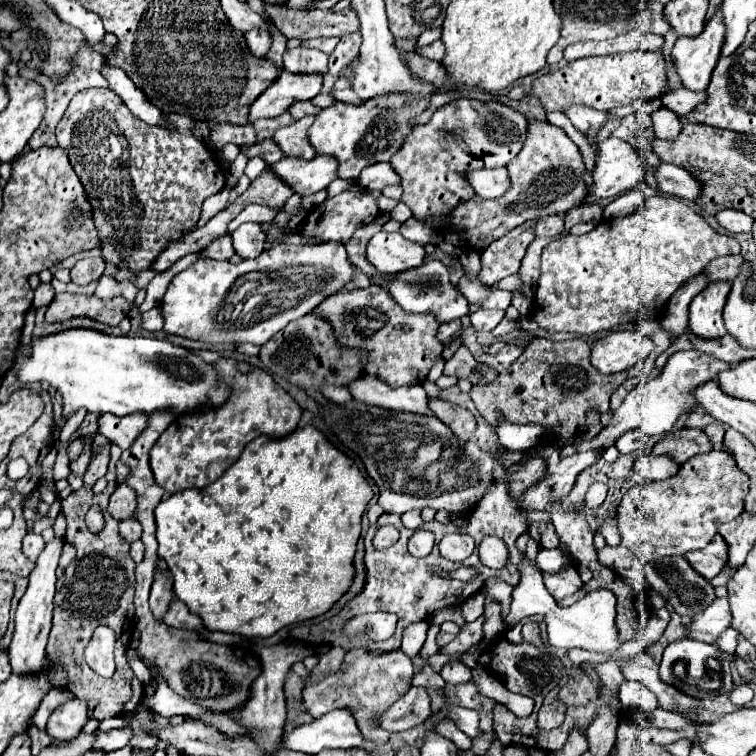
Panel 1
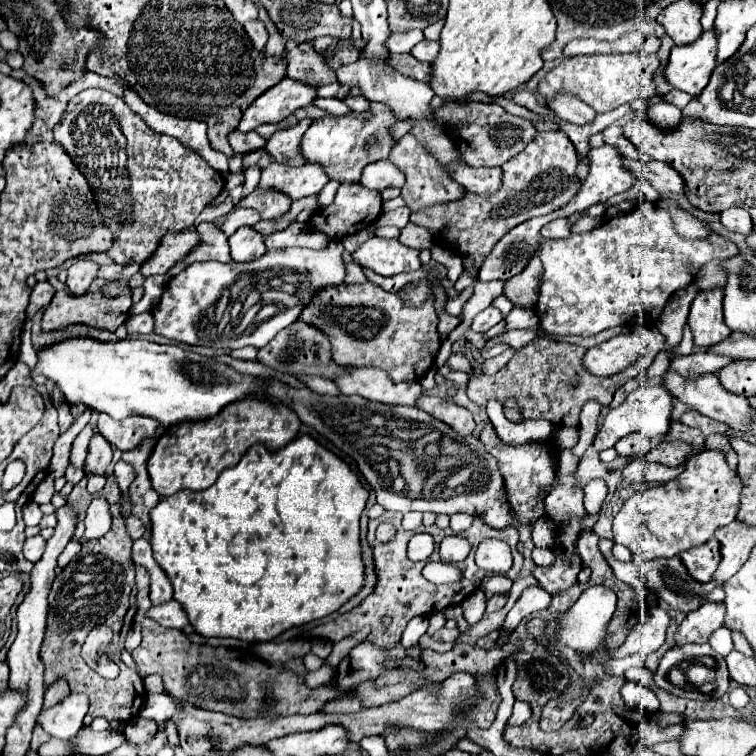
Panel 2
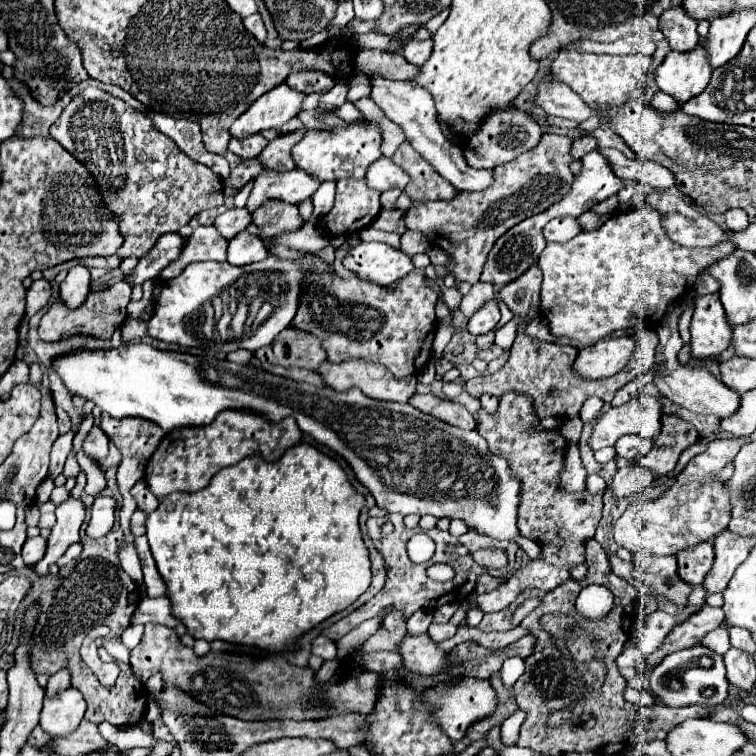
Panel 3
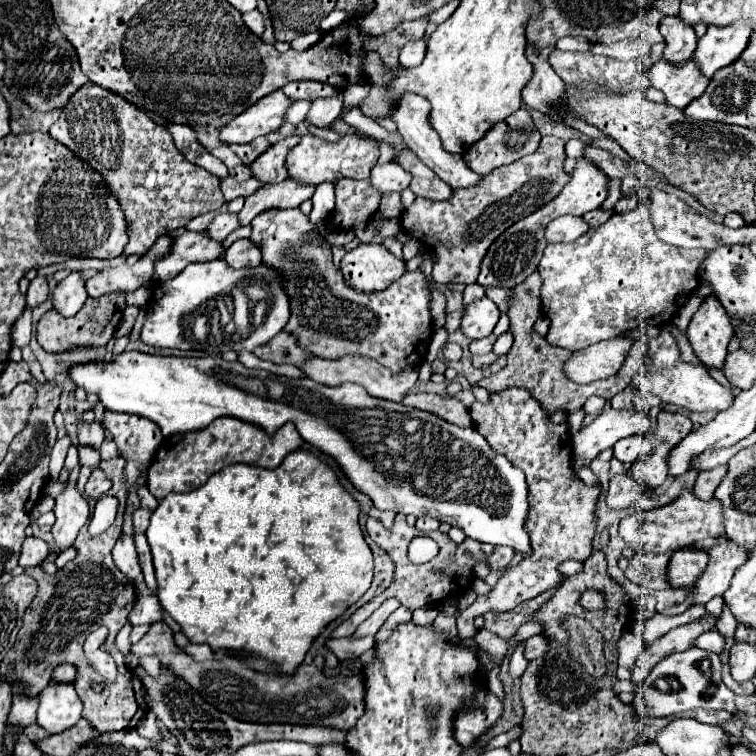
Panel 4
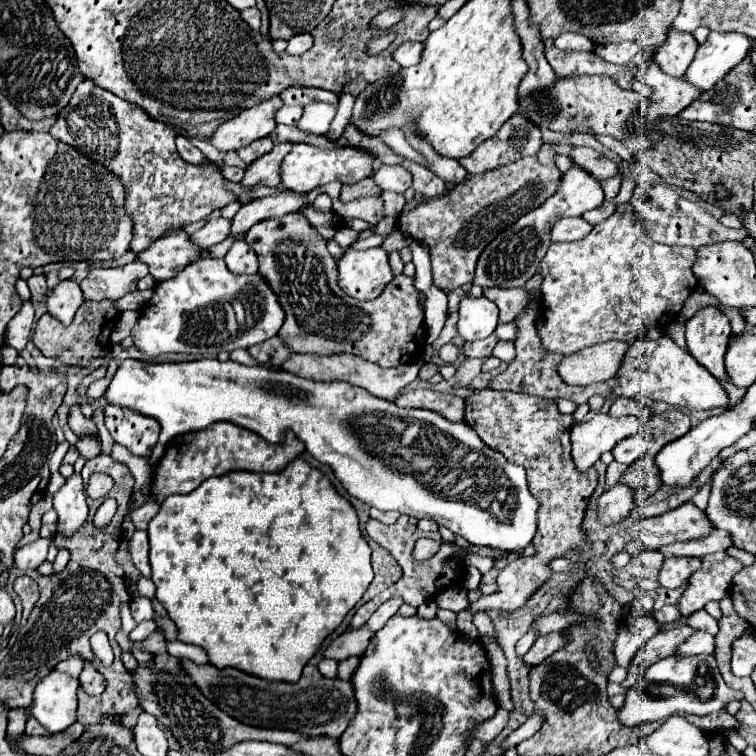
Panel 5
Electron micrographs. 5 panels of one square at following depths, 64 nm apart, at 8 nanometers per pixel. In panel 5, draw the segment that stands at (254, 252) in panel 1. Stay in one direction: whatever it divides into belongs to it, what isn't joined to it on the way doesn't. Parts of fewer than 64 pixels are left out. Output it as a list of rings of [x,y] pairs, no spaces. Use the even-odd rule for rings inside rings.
[[[236,240],[228,254],[224,256],[226,266],[234,274],[256,274],[258,272],[258,260],[256,254],[248,248],[244,240]]]

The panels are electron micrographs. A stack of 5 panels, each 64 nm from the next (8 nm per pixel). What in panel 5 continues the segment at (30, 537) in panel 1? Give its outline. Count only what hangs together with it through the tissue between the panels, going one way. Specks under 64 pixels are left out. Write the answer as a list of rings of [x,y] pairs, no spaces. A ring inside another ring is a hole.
[[[38,538],[38,540],[30,542],[28,546],[20,548],[20,550],[14,554],[14,566],[20,568],[20,570],[26,570],[26,568],[38,568],[38,566],[46,560],[48,548],[50,548],[50,540]]]

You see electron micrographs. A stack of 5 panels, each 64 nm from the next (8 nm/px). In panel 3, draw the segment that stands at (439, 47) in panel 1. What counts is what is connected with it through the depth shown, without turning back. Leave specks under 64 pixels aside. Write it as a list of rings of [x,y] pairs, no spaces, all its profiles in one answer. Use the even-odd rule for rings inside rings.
[[[412,40],[412,42],[408,42],[406,48],[402,50],[404,60],[410,62],[410,64],[416,64],[416,66],[424,64],[424,60],[428,60],[430,54],[432,54],[432,40],[422,40],[422,42]]]

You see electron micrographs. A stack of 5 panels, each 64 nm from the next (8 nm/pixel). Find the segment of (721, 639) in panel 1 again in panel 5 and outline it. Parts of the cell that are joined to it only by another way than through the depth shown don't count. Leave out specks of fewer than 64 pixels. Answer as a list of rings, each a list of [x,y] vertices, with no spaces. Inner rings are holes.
[[[694,632],[688,636],[674,652],[676,658],[688,658],[688,656],[698,656],[698,654],[712,654],[714,652],[714,636],[706,632]]]

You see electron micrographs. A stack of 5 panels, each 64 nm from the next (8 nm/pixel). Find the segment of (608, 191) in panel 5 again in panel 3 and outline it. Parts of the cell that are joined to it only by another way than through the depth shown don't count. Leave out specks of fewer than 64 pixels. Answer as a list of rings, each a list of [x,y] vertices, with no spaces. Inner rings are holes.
[[[610,196],[606,202],[600,202],[596,204],[596,208],[592,208],[596,214],[614,214],[618,210],[618,196]]]

